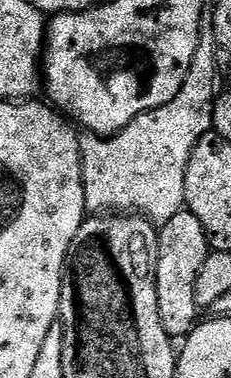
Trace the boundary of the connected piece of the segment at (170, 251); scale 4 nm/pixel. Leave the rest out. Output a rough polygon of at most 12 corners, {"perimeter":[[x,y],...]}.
{"perimeter":[[193,212],[162,227],[160,318],[170,339],[198,323],[211,241]]}

